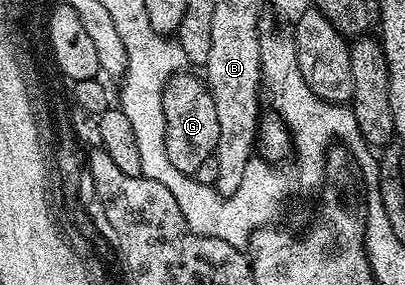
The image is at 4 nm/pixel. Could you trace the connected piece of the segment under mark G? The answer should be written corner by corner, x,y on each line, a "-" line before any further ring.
181,70
175,76
171,76
168,85
164,87
162,94
162,114
166,114
166,155
170,157
170,162
178,170
195,174
198,166
206,162
216,151
218,142
218,113
214,107
212,92
208,89
207,83
196,76
191,76
191,71

